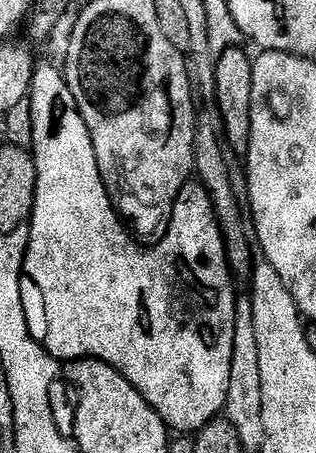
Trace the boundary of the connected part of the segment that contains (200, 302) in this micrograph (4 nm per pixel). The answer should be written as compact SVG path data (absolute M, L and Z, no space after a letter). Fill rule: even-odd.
M38 79L38 83L29 80L30 135L34 139L32 154L37 175L35 177L34 211L31 213L30 243L26 247L20 293L30 334L35 340L42 339L47 353L62 363L70 363L73 359L99 359L100 362L115 367L134 386L135 393L151 407L149 410L158 415L171 432L191 431L191 433L197 433L206 424L217 420L223 414L221 413L222 406L228 403L230 389L230 364L227 356L222 356L222 351L218 348L218 335L214 332L214 326L219 326L220 323L219 292L215 288L210 288L214 279L210 276L210 263L205 259L206 247L202 244L206 239L206 225L202 221L201 213L186 200L187 198L180 198L173 207L173 214L164 234L157 240L158 247L146 249L146 259L186 259L186 263L182 263L182 267L186 267L186 271L182 271L182 279L146 279L146 275L142 275L142 271L126 271L126 267L122 267L122 259L138 259L138 255L131 253L129 246L120 247L119 233L123 224L120 222L118 213L112 208L107 193L103 191L102 184L97 179L96 157L94 157L94 147L92 147L89 133L86 131L82 117L75 109L65 111L61 101L58 100L60 97L63 98L63 95L63 79Z

